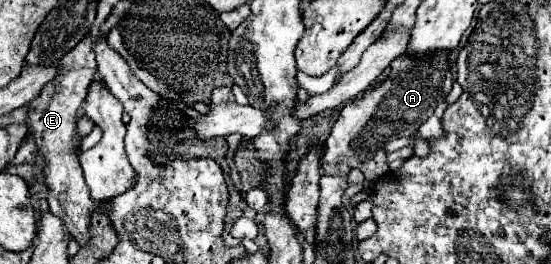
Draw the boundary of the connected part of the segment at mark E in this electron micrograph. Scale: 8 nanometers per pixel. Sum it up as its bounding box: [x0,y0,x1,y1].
[28,38,96,246]

